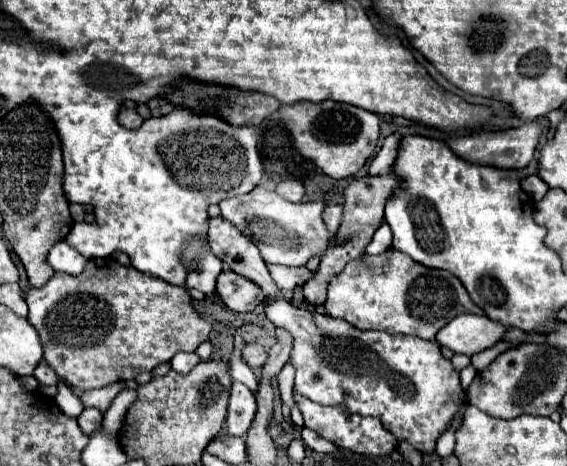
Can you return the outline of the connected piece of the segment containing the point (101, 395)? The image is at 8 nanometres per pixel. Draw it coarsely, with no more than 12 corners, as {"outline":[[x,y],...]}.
{"outline":[[121,382],[83,392],[83,406],[101,412],[111,406],[121,392]]}

